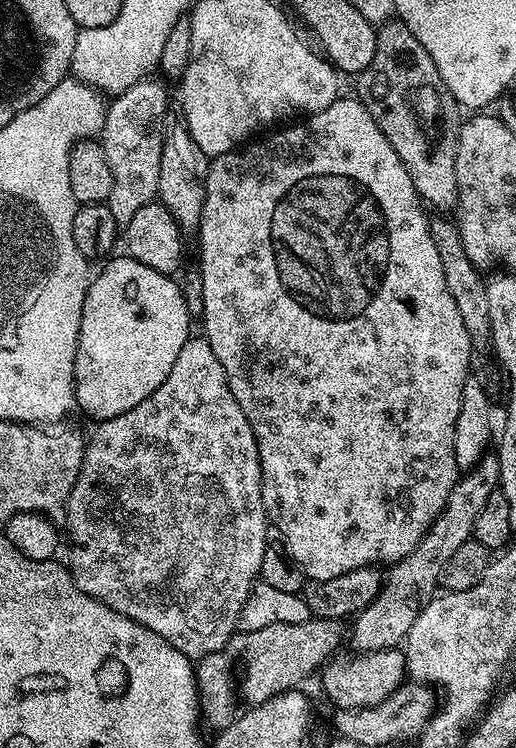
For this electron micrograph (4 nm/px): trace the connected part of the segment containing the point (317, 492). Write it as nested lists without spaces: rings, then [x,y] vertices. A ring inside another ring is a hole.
[[[337,98],[326,110],[313,112],[307,117],[305,124],[292,124],[289,128],[284,128],[281,132],[276,132],[273,136],[265,138],[261,144],[252,142],[247,147],[241,146],[234,152],[227,152],[215,157],[208,165],[208,177],[206,178],[206,202],[202,206],[202,218],[198,235],[200,235],[200,265],[198,271],[202,282],[202,319],[204,319],[203,339],[207,340],[210,350],[214,350],[218,362],[222,362],[222,370],[226,370],[226,378],[230,386],[230,394],[238,398],[238,406],[242,406],[242,414],[246,414],[246,422],[250,422],[250,430],[254,430],[254,438],[258,446],[260,455],[260,485],[262,486],[262,502],[264,503],[265,513],[270,521],[271,527],[278,531],[279,539],[283,540],[284,545],[290,550],[294,562],[304,571],[308,580],[325,580],[334,578],[343,572],[358,570],[359,568],[371,568],[373,566],[391,566],[396,561],[406,558],[410,550],[422,542],[426,530],[438,518],[438,514],[446,506],[446,498],[450,498],[450,490],[454,490],[458,479],[458,469],[454,458],[454,424],[458,422],[458,410],[462,406],[462,390],[470,378],[468,367],[472,364],[474,351],[471,338],[466,332],[465,323],[458,314],[457,303],[450,294],[450,289],[446,286],[446,277],[443,274],[442,258],[438,256],[438,249],[435,246],[430,234],[429,217],[426,213],[425,205],[416,193],[416,187],[412,184],[410,174],[406,174],[406,166],[398,154],[394,154],[394,146],[386,142],[386,134],[374,122],[370,110],[360,103],[359,99],[344,100]]]

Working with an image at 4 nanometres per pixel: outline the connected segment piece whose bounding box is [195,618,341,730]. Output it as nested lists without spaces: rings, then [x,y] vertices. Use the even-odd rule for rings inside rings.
[[[313,618],[302,624],[237,631],[222,650],[203,657],[195,665],[196,686],[200,690],[200,707],[206,724],[213,730],[229,728],[241,712],[248,711],[253,704],[295,689],[311,672],[319,673],[333,659],[335,652],[332,651],[340,644],[340,628],[339,623],[331,620]]]

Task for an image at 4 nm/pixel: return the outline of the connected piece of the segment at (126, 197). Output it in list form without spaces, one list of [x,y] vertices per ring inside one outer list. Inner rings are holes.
[[[156,78],[142,79],[121,92],[107,105],[104,113],[102,143],[114,178],[106,203],[118,226],[128,225],[130,218],[134,218],[142,206],[157,199],[158,166],[162,162],[164,145],[164,114],[170,101],[167,90],[163,88],[165,85],[159,79],[152,79]]]

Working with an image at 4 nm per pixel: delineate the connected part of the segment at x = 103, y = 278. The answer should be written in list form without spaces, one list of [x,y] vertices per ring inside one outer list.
[[[121,254],[117,260],[111,260],[103,265],[105,268],[97,276],[95,273],[91,277],[88,285],[74,362],[76,408],[93,416],[96,422],[118,418],[118,414],[134,410],[138,402],[146,402],[146,398],[166,382],[166,374],[174,370],[182,346],[190,339],[190,313],[181,285],[171,276],[158,274],[158,270],[150,270],[150,266],[142,266],[142,262],[130,255]]]

